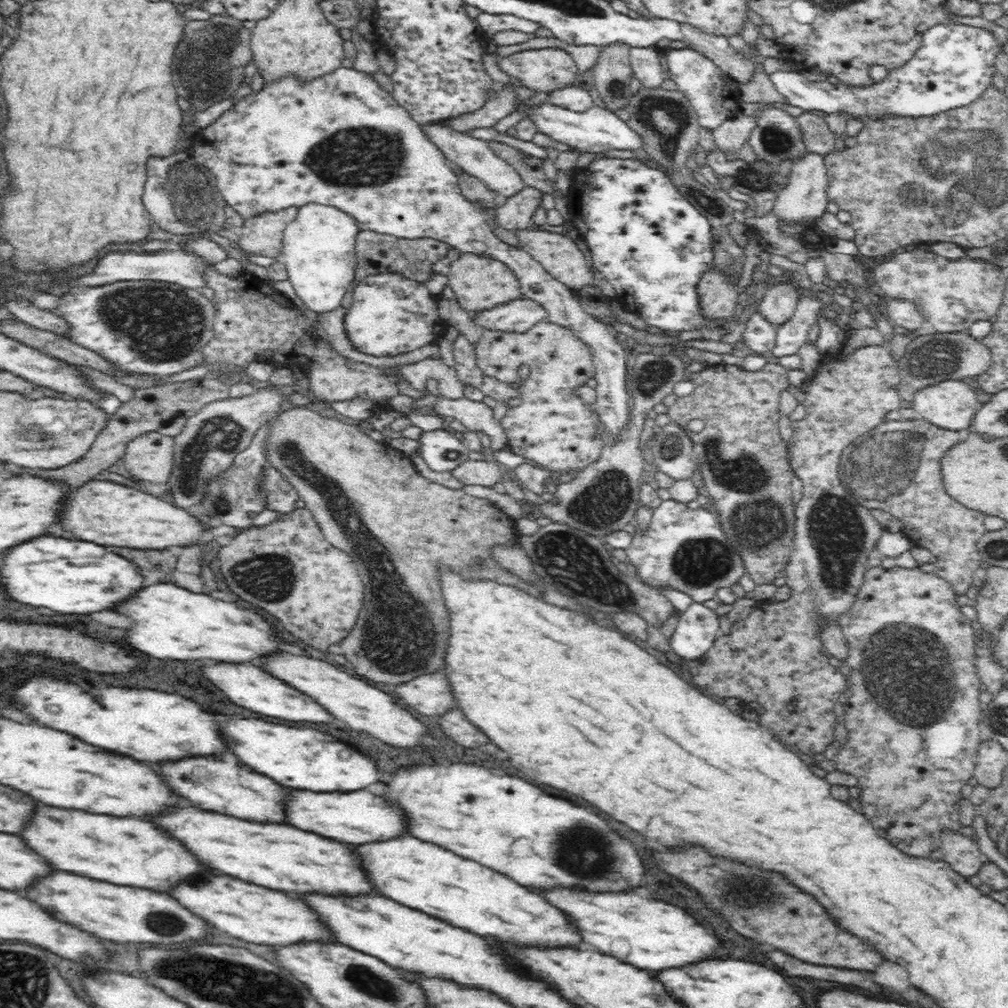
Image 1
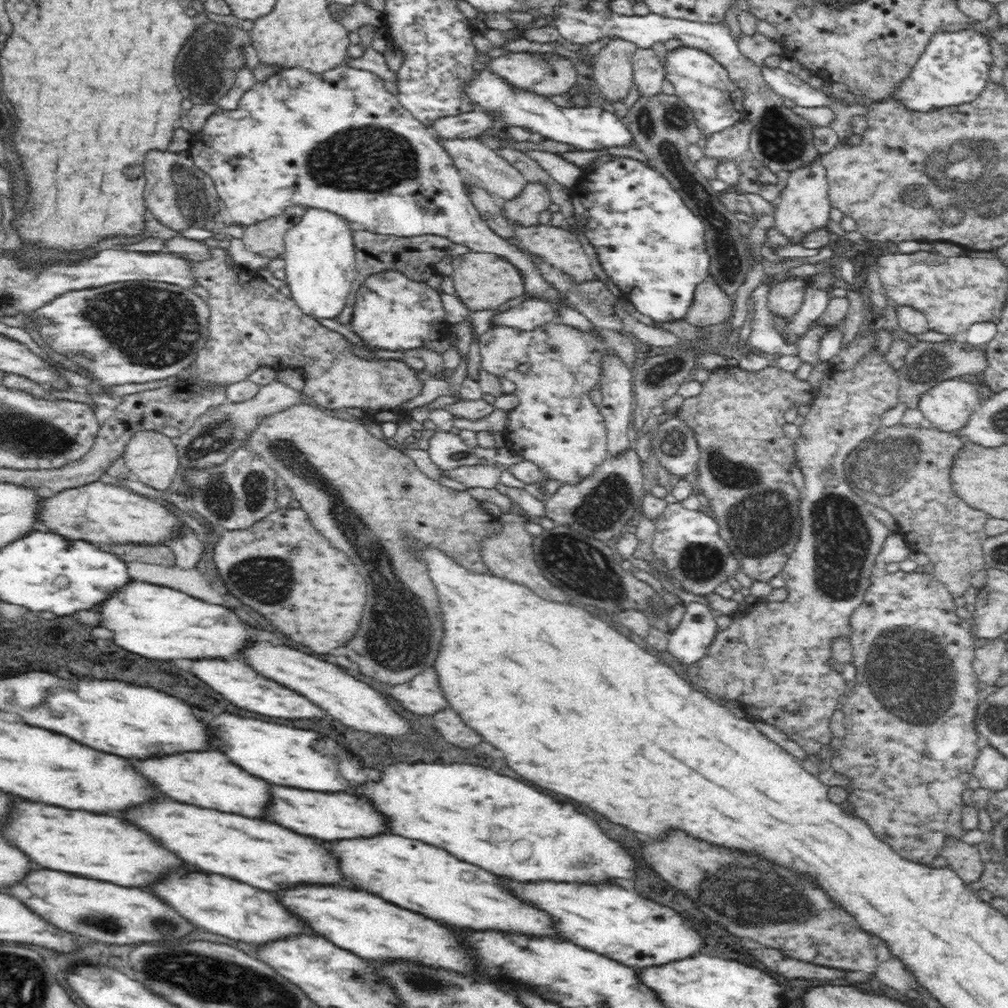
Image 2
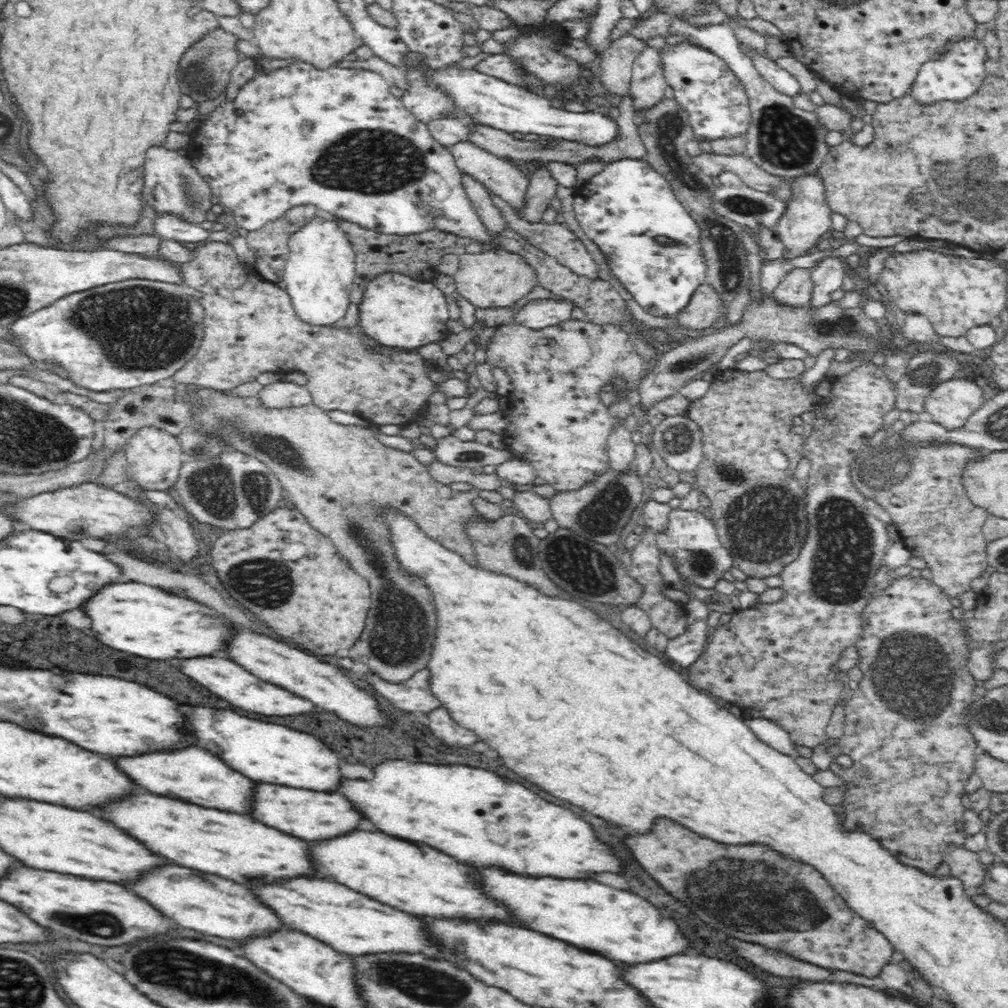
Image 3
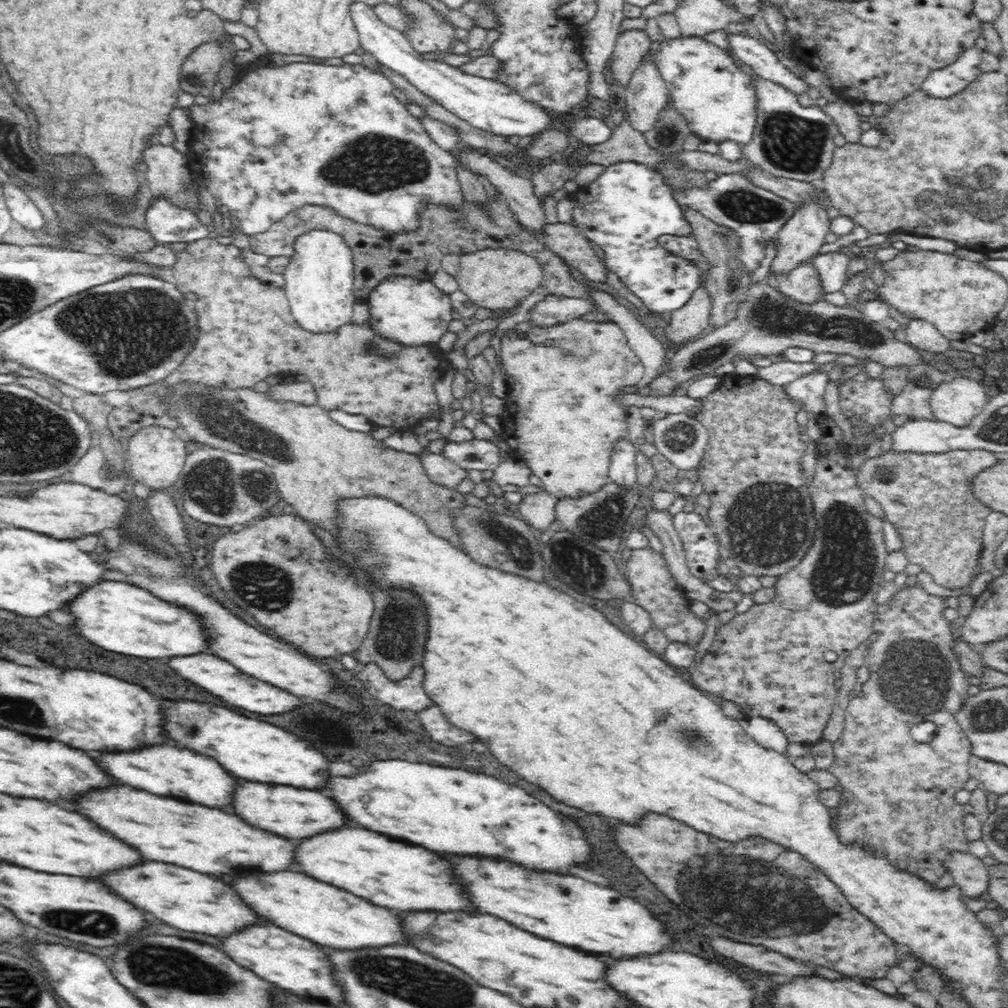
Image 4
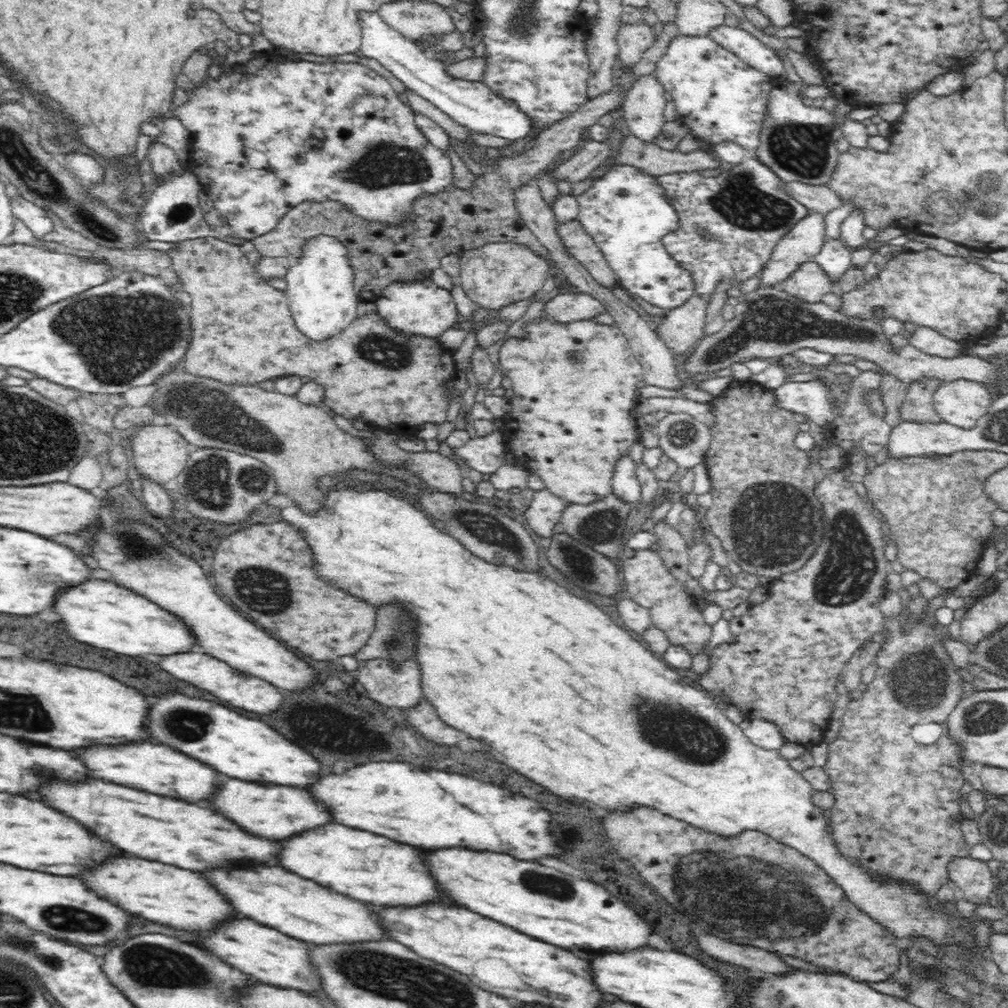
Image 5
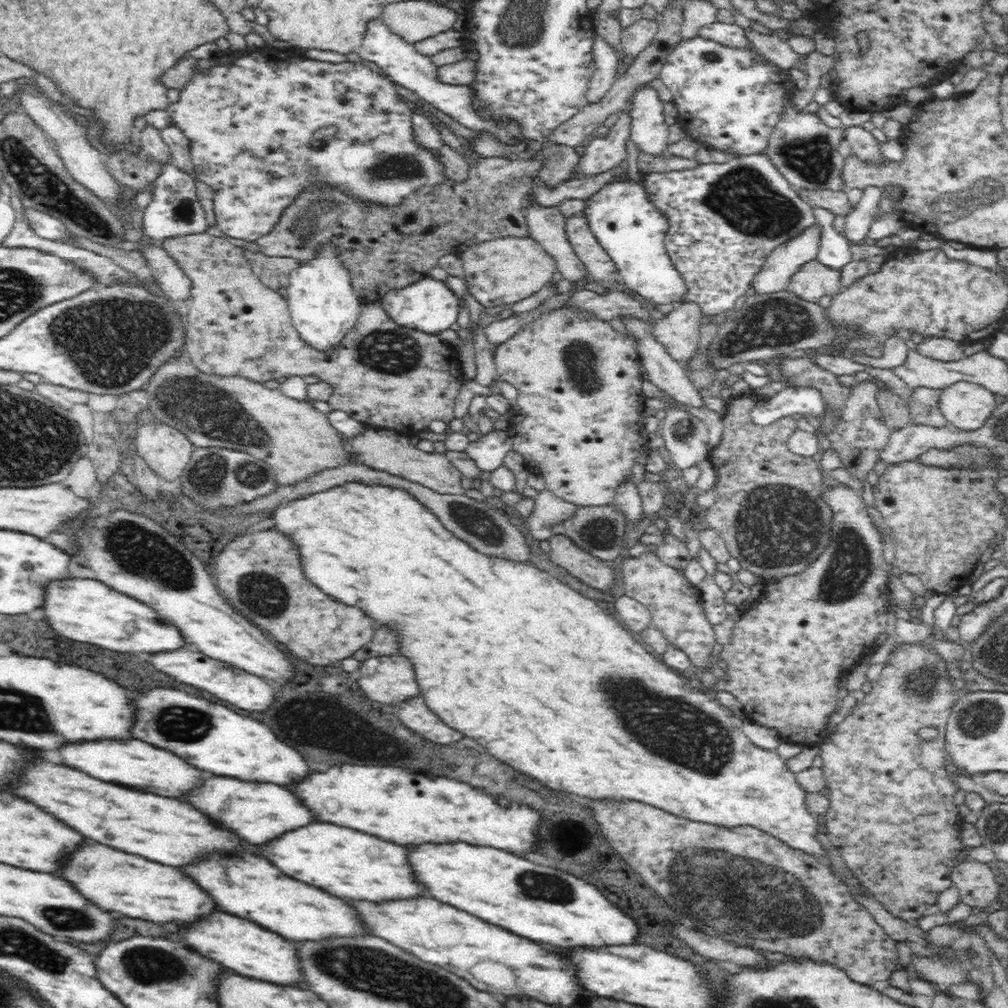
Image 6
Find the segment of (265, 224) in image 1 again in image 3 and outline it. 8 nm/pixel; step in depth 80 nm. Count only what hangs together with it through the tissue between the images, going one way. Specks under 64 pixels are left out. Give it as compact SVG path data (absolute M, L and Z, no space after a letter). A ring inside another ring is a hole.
M314 205L290 208L282 218L272 220L258 231L248 232L245 237L247 246L254 255L267 260L284 257L290 250L290 236L314 218L322 216L319 208Z

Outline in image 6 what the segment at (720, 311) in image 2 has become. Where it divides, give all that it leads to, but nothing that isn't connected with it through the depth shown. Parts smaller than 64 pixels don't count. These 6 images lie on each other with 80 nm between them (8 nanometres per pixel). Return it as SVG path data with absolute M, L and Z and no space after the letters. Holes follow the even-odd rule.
M679 302L674 310L650 326L650 333L676 361L688 361L697 349L702 325L697 304Z

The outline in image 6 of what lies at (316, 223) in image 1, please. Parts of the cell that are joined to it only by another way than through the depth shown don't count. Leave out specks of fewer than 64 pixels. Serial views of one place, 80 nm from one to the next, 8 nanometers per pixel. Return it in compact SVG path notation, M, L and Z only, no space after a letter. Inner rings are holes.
M330 244L322 246L318 258L304 261L301 268L290 272L290 286L287 287L289 315L300 338L310 348L327 354L338 349L361 315L362 301L351 287L349 273L336 256L337 251Z

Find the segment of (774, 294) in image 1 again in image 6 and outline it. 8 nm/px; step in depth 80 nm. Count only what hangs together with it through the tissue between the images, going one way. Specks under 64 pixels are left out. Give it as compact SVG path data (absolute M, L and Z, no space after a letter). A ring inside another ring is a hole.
M818 259L811 260L800 268L786 286L786 293L793 293L804 300L818 303L824 296L834 296L845 287L842 286L842 272L828 268Z

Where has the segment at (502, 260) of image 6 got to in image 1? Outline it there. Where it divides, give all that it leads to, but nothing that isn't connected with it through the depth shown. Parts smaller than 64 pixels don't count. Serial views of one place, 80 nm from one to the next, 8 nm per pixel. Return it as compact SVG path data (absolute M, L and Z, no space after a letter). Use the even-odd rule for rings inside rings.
M459 253L458 260L452 262L448 277L448 286L455 292L464 310L484 311L523 297L521 283L506 264L494 257L483 254Z

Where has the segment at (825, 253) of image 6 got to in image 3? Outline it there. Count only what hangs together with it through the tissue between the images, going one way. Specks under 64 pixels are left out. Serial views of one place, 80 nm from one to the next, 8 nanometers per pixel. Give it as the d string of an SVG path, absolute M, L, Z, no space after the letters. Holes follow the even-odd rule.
M834 256L834 258L822 257L822 260L816 263L816 268L811 272L812 281L814 281L814 290L812 290L812 302L810 307L819 307L829 303L834 294L841 292L844 284L844 276L847 274L847 264L844 258Z

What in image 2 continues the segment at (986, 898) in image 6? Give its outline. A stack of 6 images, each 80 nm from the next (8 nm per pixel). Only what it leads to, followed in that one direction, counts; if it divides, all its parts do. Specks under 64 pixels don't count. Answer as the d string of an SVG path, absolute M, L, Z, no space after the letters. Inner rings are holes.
M949 839L941 855L948 861L949 868L970 887L984 872L984 862L980 858L976 845L972 846L964 841Z

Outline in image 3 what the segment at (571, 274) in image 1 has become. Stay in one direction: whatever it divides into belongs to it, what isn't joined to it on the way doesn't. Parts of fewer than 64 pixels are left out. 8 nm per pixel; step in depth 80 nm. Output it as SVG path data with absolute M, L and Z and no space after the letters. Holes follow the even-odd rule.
M490 190L488 191L491 201L499 208L503 220L508 222L508 225L510 225L514 231L524 235L530 243L536 245L536 247L540 247L542 251L556 258L560 264L564 264L564 266L570 268L576 274L585 276L590 280L598 279L598 266L596 266L592 254L588 252L586 246L582 243L582 240L577 238L572 230L569 230L563 223L547 224L542 221L538 223L526 221L526 219L520 218L515 209L513 209L504 199L500 198L496 193Z

